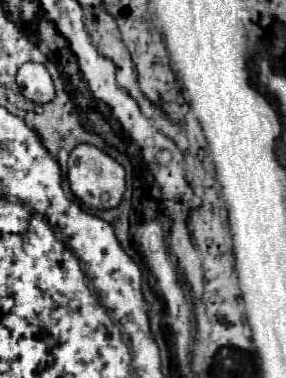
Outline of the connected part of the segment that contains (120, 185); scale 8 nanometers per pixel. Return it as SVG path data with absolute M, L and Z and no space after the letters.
M79 144L73 148L69 156L69 184L71 184L71 192L87 206L99 210L115 208L125 192L125 170L117 160L113 160L101 148L93 144Z

